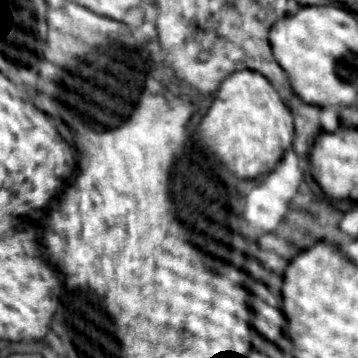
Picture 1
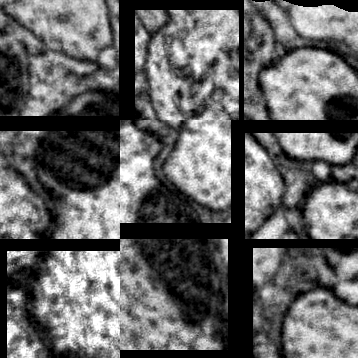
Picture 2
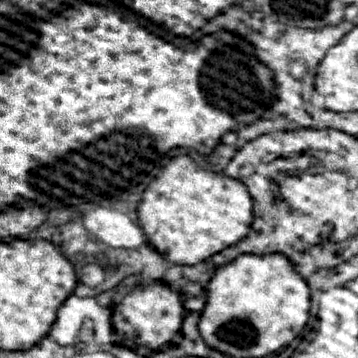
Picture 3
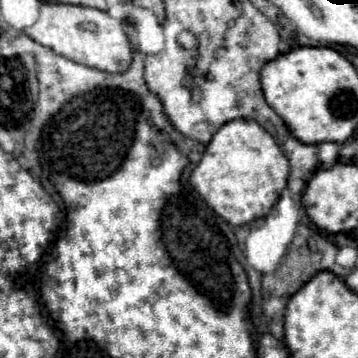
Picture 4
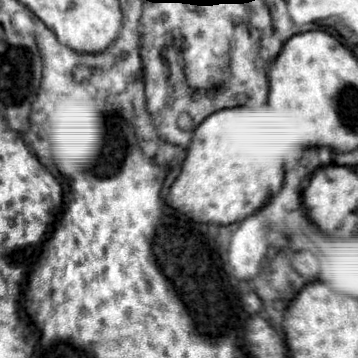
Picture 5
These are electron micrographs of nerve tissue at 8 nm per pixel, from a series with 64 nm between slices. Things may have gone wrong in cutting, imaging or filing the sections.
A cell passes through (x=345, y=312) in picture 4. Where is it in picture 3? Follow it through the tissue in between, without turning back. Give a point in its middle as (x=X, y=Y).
(x=11, y=291)

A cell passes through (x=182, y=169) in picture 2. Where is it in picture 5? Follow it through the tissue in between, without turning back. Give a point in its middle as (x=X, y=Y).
(x=229, y=176)

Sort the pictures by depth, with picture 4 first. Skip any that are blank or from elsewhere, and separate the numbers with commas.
4, 1, 2, 3, 5

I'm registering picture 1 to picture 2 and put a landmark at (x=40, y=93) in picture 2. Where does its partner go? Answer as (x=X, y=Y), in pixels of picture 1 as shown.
(x=60, y=47)

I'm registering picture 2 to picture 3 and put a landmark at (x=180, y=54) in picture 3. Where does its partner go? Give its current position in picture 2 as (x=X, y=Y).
(x=67, y=211)

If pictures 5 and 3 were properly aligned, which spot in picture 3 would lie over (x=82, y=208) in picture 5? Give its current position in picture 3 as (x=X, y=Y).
(x=168, y=58)

